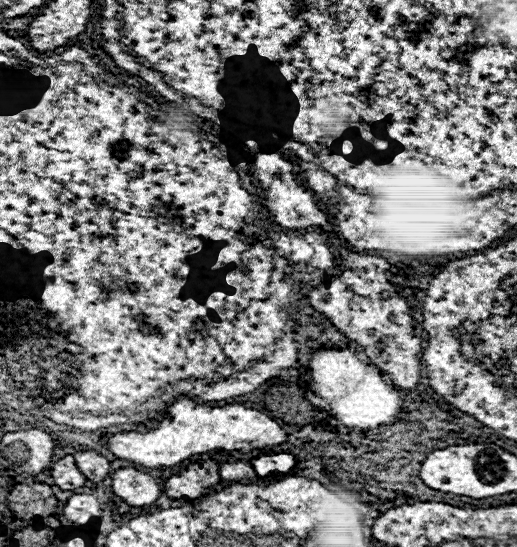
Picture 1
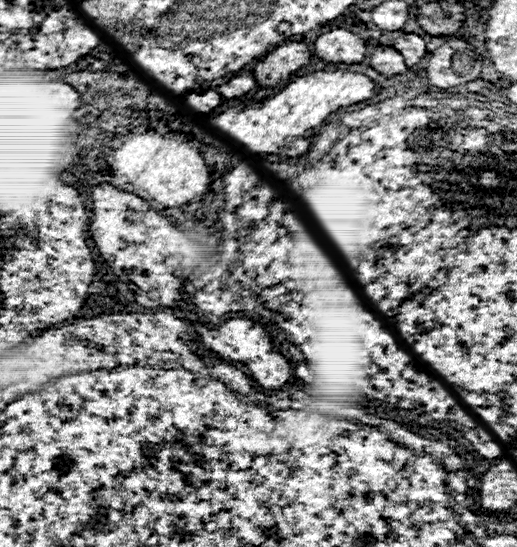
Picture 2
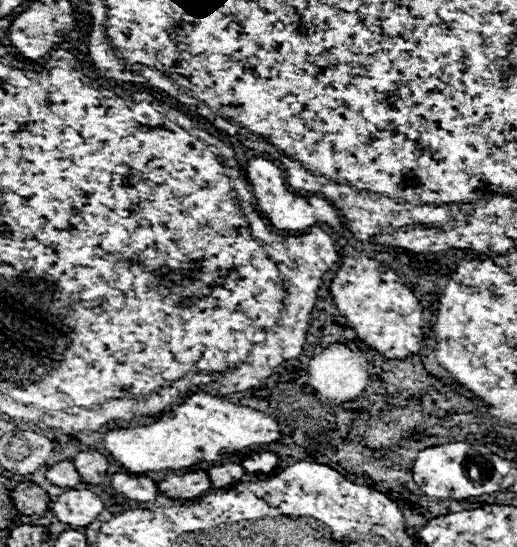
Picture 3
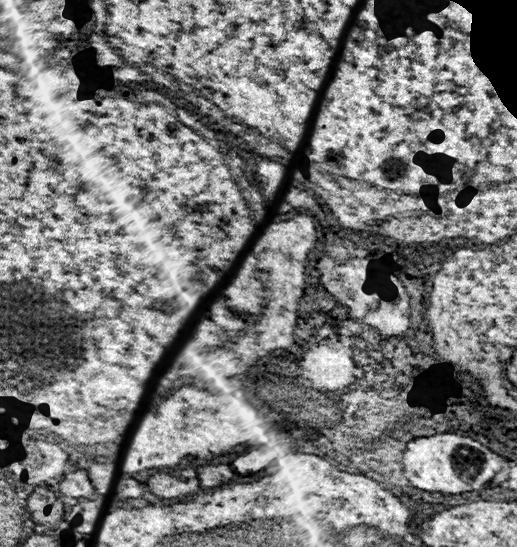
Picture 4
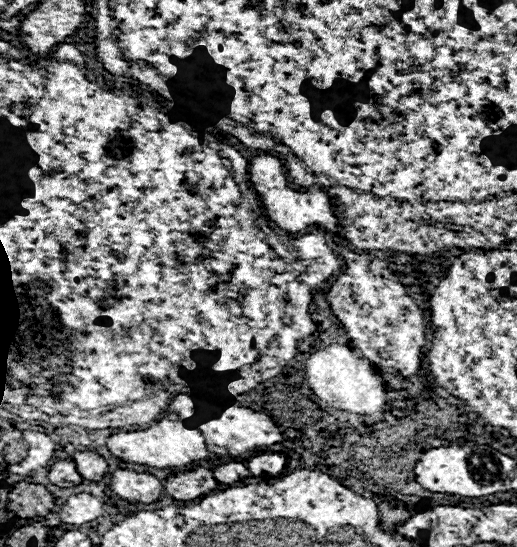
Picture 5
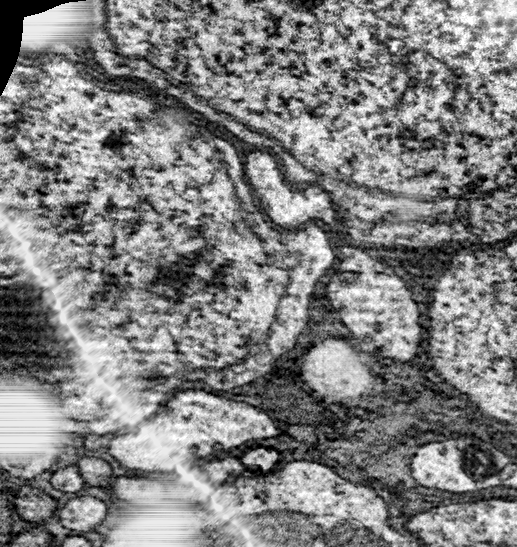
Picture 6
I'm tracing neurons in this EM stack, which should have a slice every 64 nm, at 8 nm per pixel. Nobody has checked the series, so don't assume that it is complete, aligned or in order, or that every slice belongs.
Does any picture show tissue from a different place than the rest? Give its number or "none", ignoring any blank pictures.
none

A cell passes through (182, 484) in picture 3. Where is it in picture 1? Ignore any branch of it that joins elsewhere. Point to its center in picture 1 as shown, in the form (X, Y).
(190, 484)

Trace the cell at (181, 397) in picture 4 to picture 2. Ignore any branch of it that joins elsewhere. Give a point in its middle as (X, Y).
(286, 120)

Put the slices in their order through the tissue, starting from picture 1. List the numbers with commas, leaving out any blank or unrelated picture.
1, 2, 5, 6, 3, 4

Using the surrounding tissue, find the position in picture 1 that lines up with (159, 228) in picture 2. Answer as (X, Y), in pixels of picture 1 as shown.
(357, 329)

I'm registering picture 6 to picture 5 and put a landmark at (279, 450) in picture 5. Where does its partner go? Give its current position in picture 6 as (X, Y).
(276, 445)

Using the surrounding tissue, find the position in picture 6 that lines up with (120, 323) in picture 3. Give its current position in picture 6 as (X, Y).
(116, 318)

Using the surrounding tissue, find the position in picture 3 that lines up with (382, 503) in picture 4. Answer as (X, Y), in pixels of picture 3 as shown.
(390, 510)

